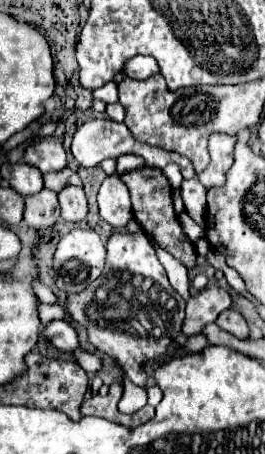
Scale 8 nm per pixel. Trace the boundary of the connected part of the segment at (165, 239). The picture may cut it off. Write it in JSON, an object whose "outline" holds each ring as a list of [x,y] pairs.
{"outline":[[[139,167],[135,171],[123,173],[119,175],[121,181],[129,187],[131,191],[131,203],[133,203],[133,217],[135,221],[139,221],[141,229],[145,235],[149,235],[161,249],[169,251],[173,257],[177,257],[185,267],[195,267],[195,259],[197,259],[197,249],[195,245],[187,239],[187,235],[181,229],[179,217],[175,213],[173,207],[173,197],[171,197],[171,185],[167,181],[167,177],[153,167]]]}

